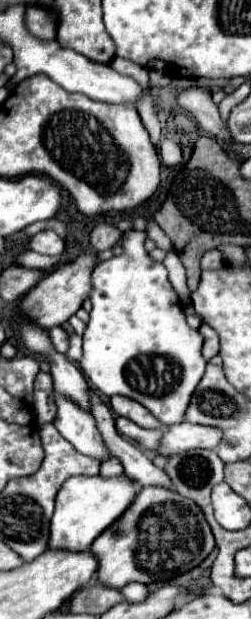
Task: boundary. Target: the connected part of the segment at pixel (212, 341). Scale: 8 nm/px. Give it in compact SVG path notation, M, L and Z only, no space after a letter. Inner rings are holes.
M202 324L200 326L200 332L204 336L204 348L202 348L202 354L206 360L210 360L212 356L216 356L220 352L220 342L218 342L218 334L216 330L212 330L208 324Z

